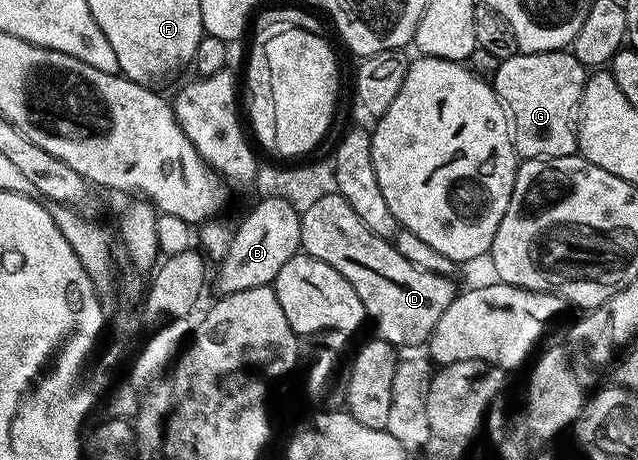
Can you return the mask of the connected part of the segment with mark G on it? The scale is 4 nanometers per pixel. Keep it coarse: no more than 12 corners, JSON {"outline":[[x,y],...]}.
{"outline":[[567,50],[501,59],[521,160],[577,154],[586,68]]}

